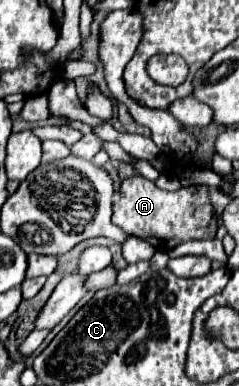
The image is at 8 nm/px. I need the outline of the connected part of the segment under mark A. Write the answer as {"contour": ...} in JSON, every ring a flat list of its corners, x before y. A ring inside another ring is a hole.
{"contour":[[134,176,120,184,118,196,120,198,114,204,112,224,122,228,126,234,134,234,146,240,154,248,162,246,162,252,170,252,182,242,198,240,198,230,202,240,216,236,218,216,210,204,206,186,190,186,190,188,180,188,176,192,166,192,160,190,154,182,142,176]]}

